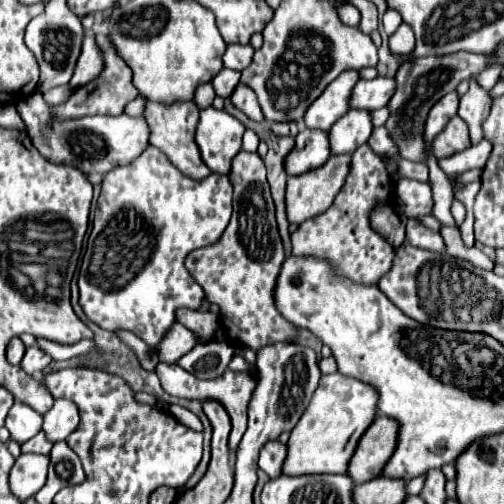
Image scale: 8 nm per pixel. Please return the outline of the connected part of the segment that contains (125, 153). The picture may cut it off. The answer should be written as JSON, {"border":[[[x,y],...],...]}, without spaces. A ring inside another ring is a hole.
{"border":[[[33,93],[29,99],[17,103],[17,113],[27,125],[27,133],[33,145],[41,151],[41,155],[51,163],[71,163],[81,171],[97,171],[107,173],[115,165],[127,165],[135,161],[145,147],[149,145],[149,125],[145,117],[131,117],[121,113],[117,117],[99,115],[99,117],[83,117],[83,121],[61,121],[51,125],[49,105],[43,101],[41,93]]]}

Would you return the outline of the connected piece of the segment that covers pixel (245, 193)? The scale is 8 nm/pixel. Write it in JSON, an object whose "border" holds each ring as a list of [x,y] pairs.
{"border":[[[239,151],[237,157],[233,159],[229,179],[235,187],[235,193],[233,193],[233,217],[231,217],[227,229],[213,245],[207,245],[207,247],[201,247],[201,249],[189,253],[185,265],[187,265],[189,273],[195,277],[195,281],[199,281],[199,285],[203,285],[207,299],[221,307],[221,313],[223,313],[221,323],[225,325],[229,339],[233,343],[249,345],[257,351],[259,345],[267,345],[271,341],[293,341],[293,337],[297,333],[295,327],[277,313],[277,309],[273,307],[273,301],[271,301],[271,289],[275,287],[275,277],[277,277],[285,257],[283,257],[283,245],[281,245],[281,239],[277,233],[277,223],[275,223],[275,205],[271,201],[269,185],[265,179],[265,165],[263,165],[263,159],[259,157],[259,153]]]}

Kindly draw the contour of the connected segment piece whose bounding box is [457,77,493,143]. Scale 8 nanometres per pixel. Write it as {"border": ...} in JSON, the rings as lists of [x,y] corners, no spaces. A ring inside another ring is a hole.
{"border":[[[475,77],[469,79],[469,91],[461,97],[459,111],[457,115],[467,121],[469,125],[469,135],[473,143],[481,141],[481,123],[487,117],[491,109],[491,95],[487,89],[483,89]]]}

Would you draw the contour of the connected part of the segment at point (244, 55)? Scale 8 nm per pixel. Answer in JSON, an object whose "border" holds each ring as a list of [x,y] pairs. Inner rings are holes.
{"border":[[[233,43],[233,45],[227,45],[225,55],[223,55],[223,63],[229,69],[243,71],[251,63],[251,57],[253,57],[253,47],[251,45]]]}

